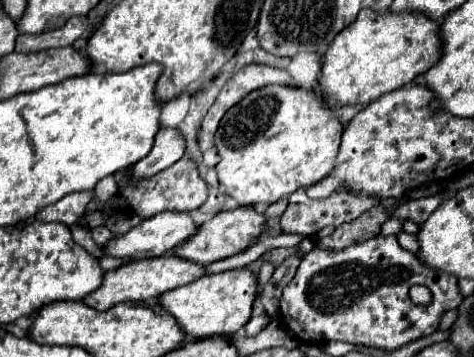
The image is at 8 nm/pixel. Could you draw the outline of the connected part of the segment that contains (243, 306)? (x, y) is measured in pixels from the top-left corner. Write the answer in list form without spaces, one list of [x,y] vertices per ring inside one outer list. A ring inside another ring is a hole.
[[[238,268],[220,274],[208,274],[186,286],[168,290],[158,298],[158,306],[170,316],[174,316],[184,334],[192,340],[214,338],[214,336],[228,338],[234,332],[238,332],[244,326],[244,322],[250,320],[252,302],[256,294],[258,294],[256,276],[250,270]]]

